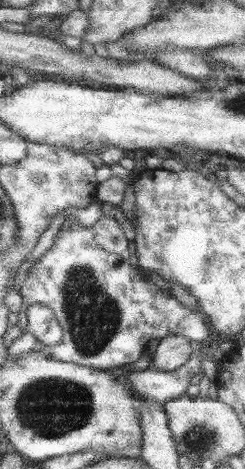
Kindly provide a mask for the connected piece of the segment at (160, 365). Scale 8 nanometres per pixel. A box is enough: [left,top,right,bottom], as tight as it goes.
[153,336,195,371]

